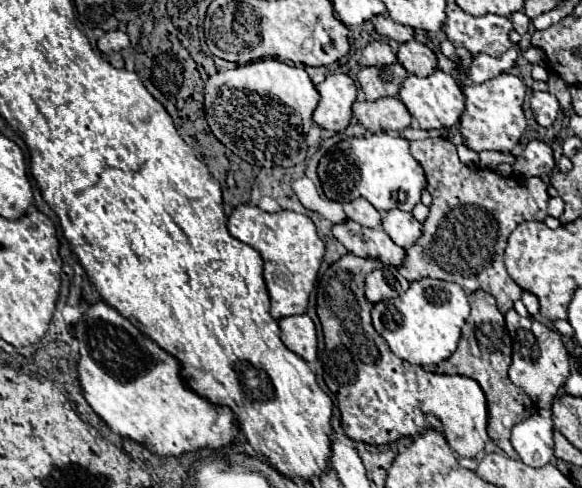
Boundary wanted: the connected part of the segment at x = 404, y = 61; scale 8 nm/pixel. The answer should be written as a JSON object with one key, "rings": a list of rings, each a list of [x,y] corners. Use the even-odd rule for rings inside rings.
{"rings":[[[417,40],[401,44],[397,52],[397,60],[409,74],[415,76],[429,76],[437,70],[435,52]]]}

